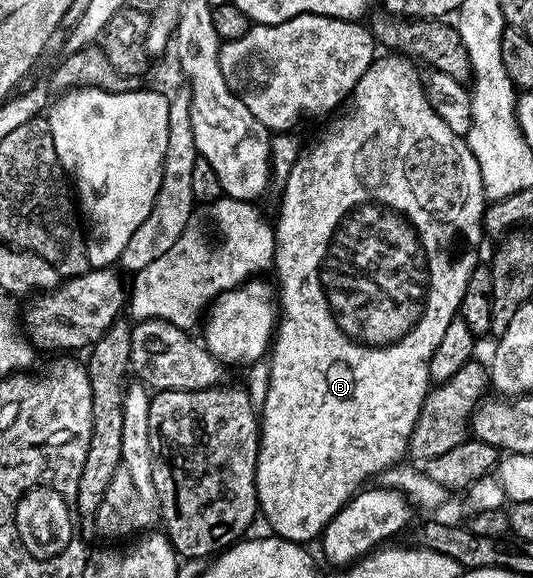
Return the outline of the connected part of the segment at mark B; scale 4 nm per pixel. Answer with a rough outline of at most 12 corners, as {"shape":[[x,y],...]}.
{"shape":[[410,57],[283,182],[257,506],[316,541],[400,465],[487,201]]}

